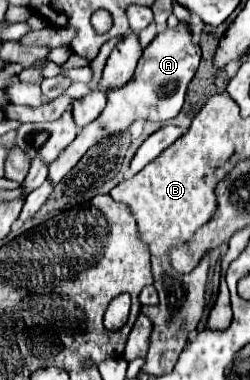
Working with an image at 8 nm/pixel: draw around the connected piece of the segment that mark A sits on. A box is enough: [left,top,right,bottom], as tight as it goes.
[48,22,202,184]

